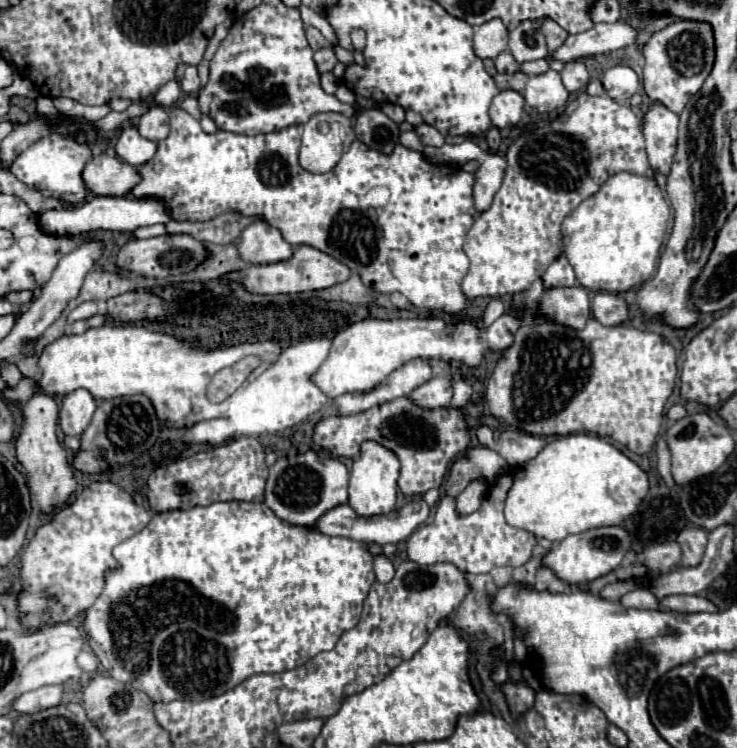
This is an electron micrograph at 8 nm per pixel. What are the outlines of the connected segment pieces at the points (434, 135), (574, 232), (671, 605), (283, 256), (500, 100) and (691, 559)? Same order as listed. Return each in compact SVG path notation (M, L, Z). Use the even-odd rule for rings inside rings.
M422 123L422 125L418 125L414 131L416 131L416 135L420 137L422 145L432 145L432 147L442 147L442 145L444 145L444 135L442 135L438 129L434 129L432 125Z
M632 173L612 175L592 197L570 211L562 223L564 255L582 287L624 293L646 283L658 263L668 229L670 207L656 179Z
M670 595L660 599L660 605L670 611L684 611L684 613L696 613L696 611L706 611L706 613L716 613L720 611L708 597L700 595Z
M254 221L242 231L238 251L240 257L252 265L286 261L294 253L292 245L282 237L282 233L266 221Z
M512 89L500 91L490 105L490 119L498 129L516 125L522 119L522 113L524 113L524 97Z
M686 527L682 533L678 533L678 545L682 547L682 565L694 567L702 561L702 553L708 543L708 533L698 527Z

